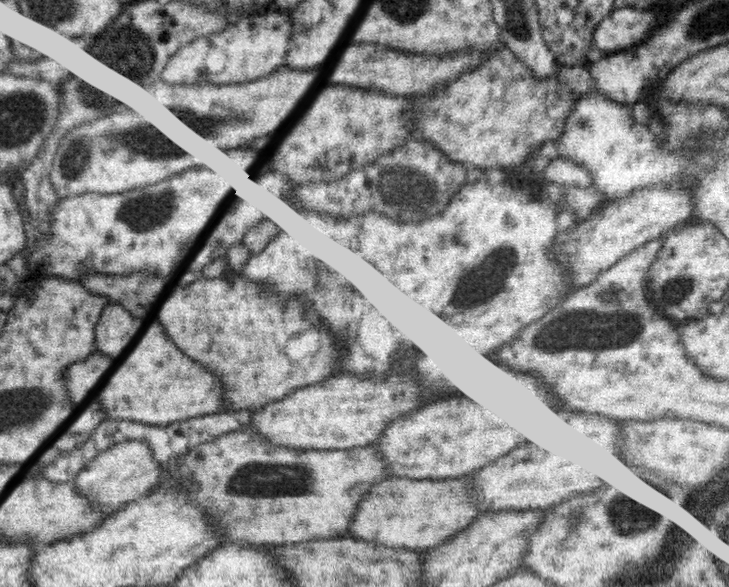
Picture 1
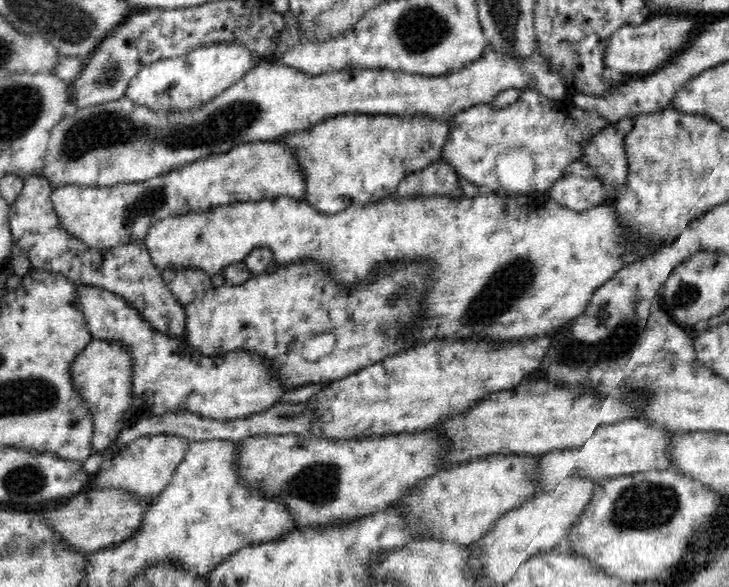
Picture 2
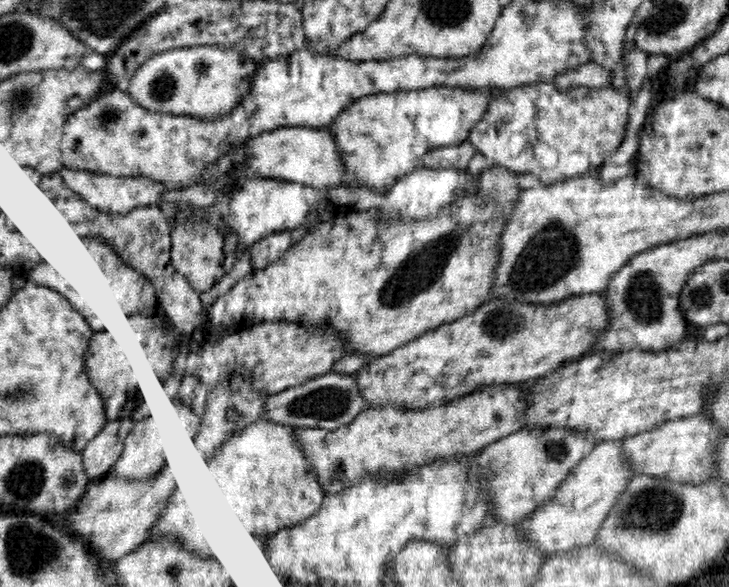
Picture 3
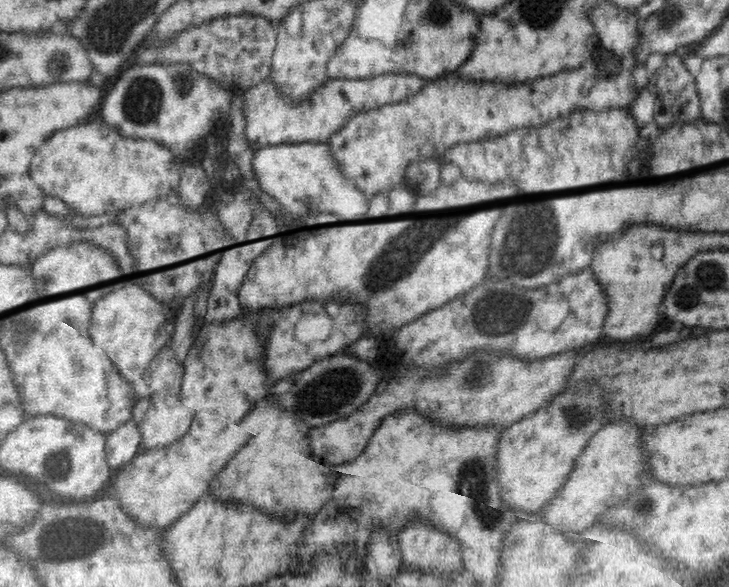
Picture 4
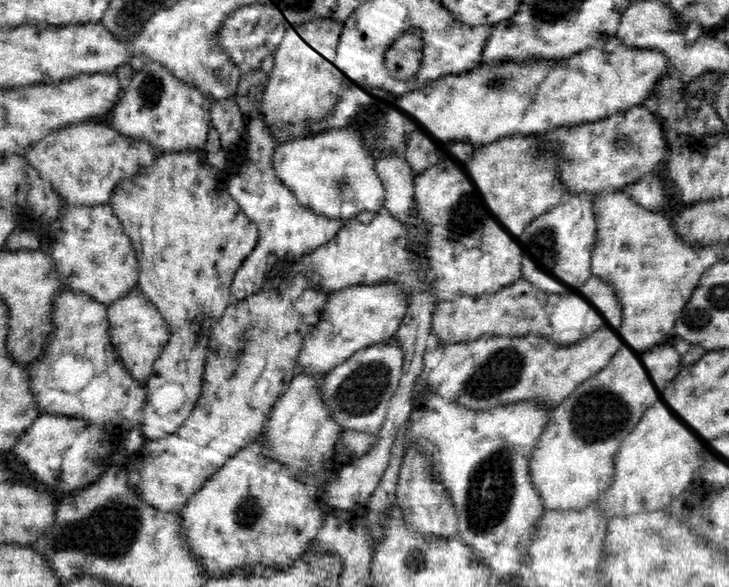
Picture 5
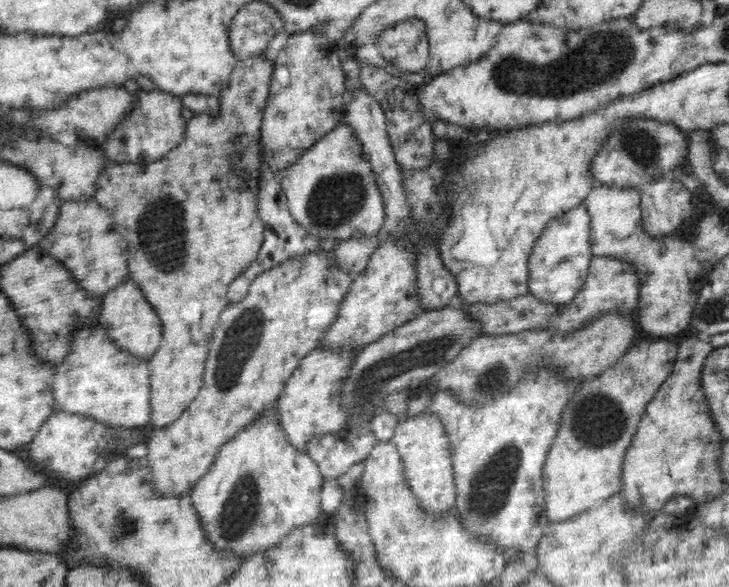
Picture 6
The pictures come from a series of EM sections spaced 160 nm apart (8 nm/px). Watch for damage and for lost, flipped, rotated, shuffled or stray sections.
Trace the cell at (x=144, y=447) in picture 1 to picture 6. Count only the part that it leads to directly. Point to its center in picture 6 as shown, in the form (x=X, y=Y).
(x=192, y=223)

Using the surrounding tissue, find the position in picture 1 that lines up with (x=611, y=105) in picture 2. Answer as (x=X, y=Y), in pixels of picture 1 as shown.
(x=618, y=80)

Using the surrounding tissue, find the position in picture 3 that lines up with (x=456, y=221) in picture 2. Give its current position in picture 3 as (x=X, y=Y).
(x=479, y=202)

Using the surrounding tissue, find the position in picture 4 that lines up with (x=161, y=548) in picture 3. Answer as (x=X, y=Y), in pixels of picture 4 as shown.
(x=185, y=535)

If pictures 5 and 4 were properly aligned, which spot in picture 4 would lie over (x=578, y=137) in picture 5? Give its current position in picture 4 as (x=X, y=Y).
(x=578, y=139)

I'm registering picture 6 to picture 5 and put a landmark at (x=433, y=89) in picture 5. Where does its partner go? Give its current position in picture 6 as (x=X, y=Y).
(x=442, y=79)

